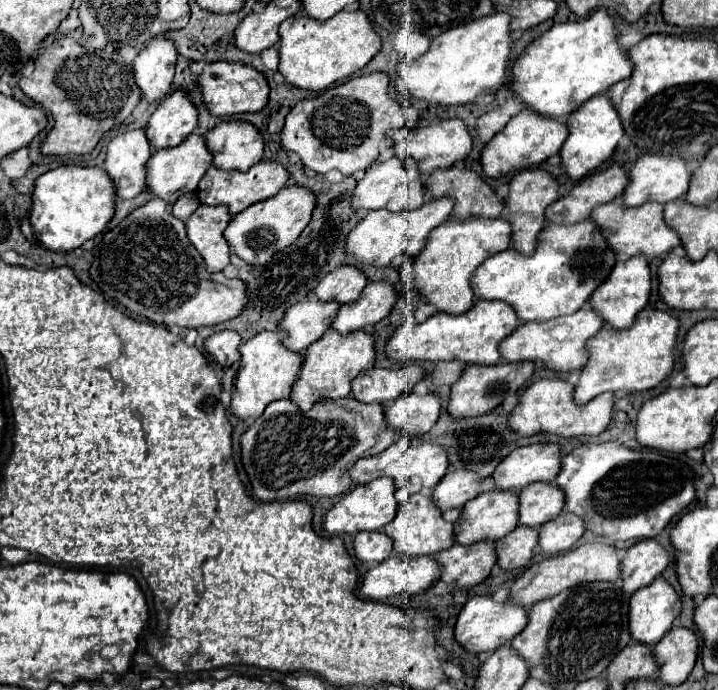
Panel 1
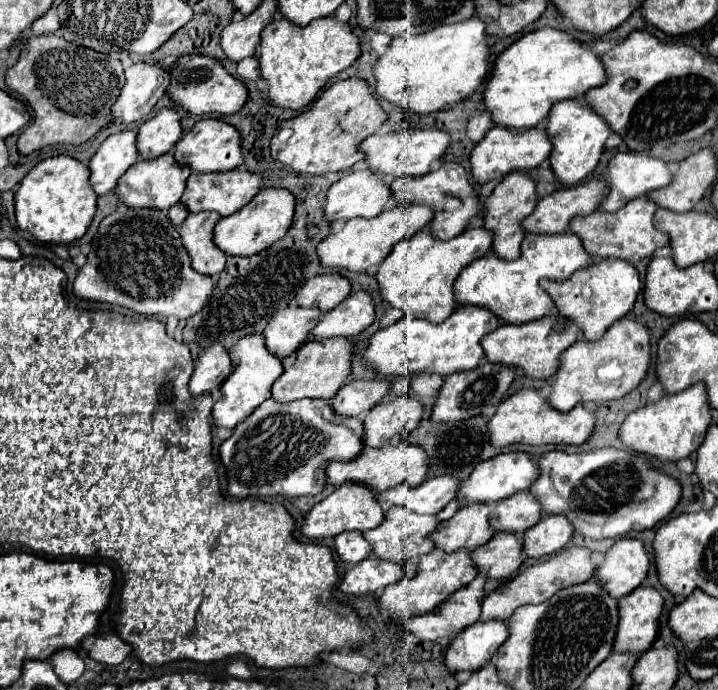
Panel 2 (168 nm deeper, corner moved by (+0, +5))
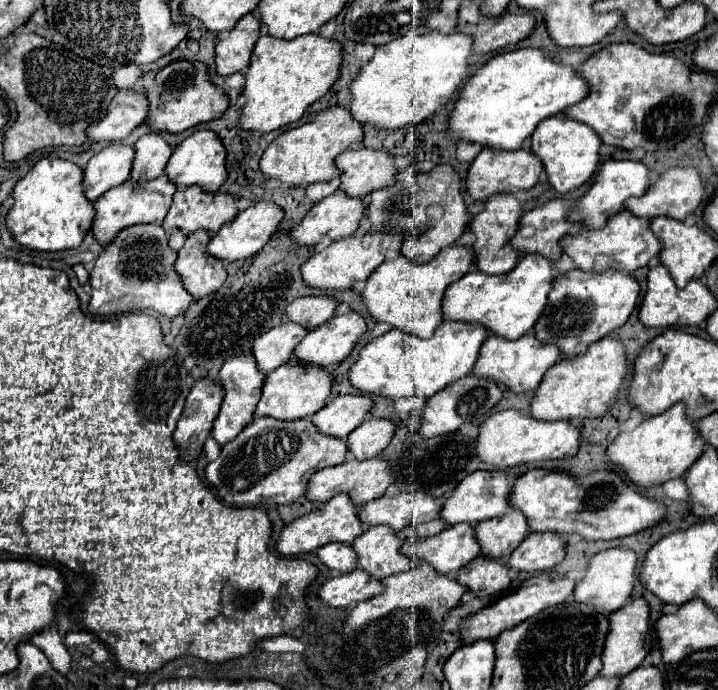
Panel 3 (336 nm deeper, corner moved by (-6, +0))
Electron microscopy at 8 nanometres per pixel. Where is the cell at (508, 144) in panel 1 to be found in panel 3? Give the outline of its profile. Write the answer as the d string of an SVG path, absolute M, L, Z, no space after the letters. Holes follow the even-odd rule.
M483 148L481 154L473 160L469 174L467 174L467 190L475 200L487 200L493 194L499 192L517 192L533 188L539 182L539 176L543 172L543 164L535 154L531 154L529 148L519 150L497 150L497 148Z

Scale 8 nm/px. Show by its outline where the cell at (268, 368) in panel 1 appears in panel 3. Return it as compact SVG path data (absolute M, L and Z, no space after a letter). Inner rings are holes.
M239 354L239 356L229 358L223 364L217 378L225 386L225 398L221 404L221 412L213 422L211 436L219 444L227 444L231 438L235 438L255 418L255 406L259 404L259 394L263 390L263 378L267 378L267 374L259 374L259 370L255 370L255 358L251 358L251 354Z

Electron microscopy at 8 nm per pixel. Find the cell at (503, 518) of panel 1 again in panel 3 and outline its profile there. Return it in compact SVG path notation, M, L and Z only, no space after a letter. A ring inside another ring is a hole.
M455 524L447 526L441 534L417 540L410 549L410 543L403 544L403 553L431 564L437 572L449 574L463 568L475 556L479 556L481 546L475 538L475 526Z

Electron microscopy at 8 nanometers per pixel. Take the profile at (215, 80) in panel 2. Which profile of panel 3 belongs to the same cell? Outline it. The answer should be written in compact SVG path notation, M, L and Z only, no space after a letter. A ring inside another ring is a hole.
M175 60L163 70L155 72L151 76L145 74L135 82L135 90L145 90L147 98L151 102L149 110L149 126L153 130L167 130L167 132L183 132L187 128L193 128L201 122L209 122L215 118L221 118L229 108L227 94L211 82L209 68L203 62L189 62L189 60Z

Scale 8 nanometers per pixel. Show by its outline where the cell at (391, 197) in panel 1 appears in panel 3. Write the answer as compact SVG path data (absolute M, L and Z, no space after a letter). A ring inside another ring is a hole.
M337 190L335 194L331 194L331 196L323 198L321 202L317 202L307 212L307 216L297 226L291 228L291 238L301 246L312 247L311 254L315 254L321 252L323 248L327 248L333 241L355 234L357 228L359 228L359 222L363 220L363 214L367 214L367 204L363 200L347 198L341 190Z

